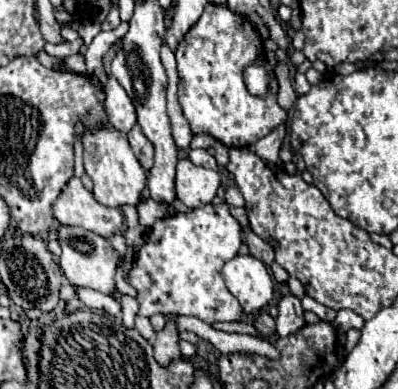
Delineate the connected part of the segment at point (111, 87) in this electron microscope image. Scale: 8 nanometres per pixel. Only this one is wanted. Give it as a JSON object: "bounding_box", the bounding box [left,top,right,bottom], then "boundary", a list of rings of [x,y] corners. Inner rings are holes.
{"bounding_box":[105,76,137,132],"boundary":[[[109,76],[105,84],[105,112],[109,122],[119,130],[119,132],[129,132],[137,124],[137,114],[133,108],[133,102],[121,88],[121,84]]]}

